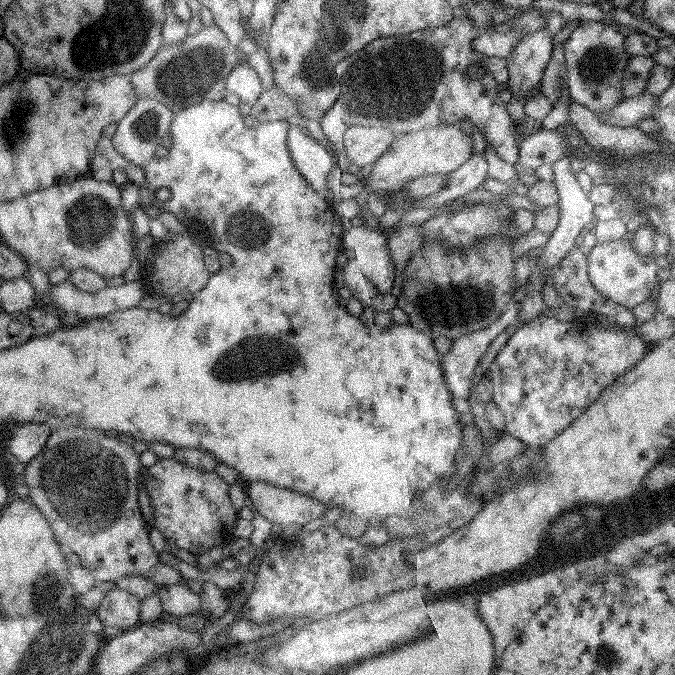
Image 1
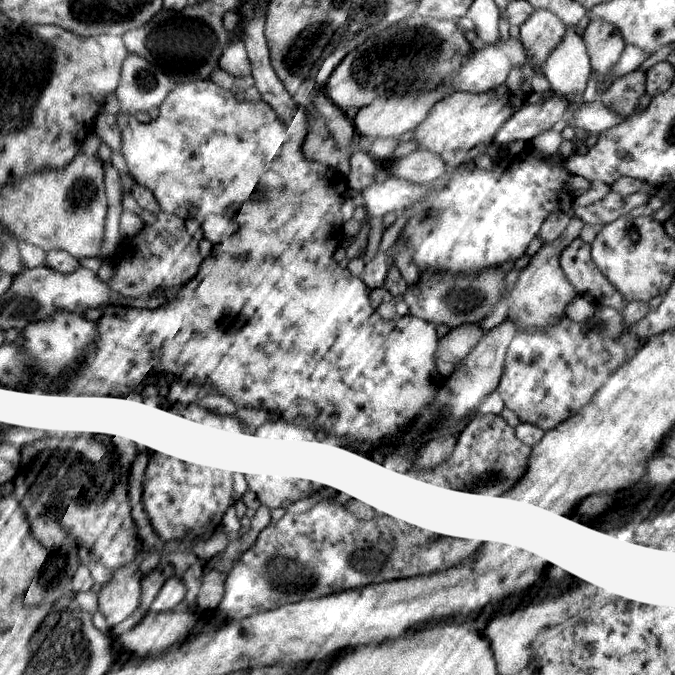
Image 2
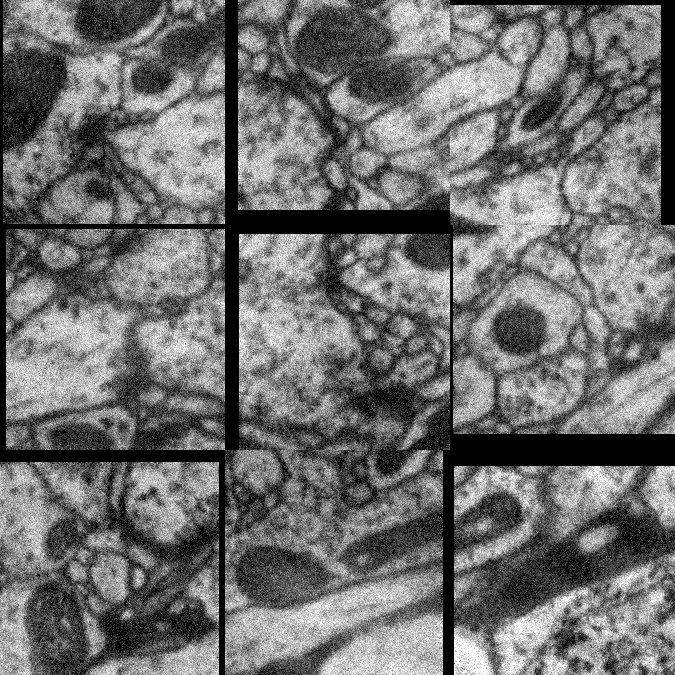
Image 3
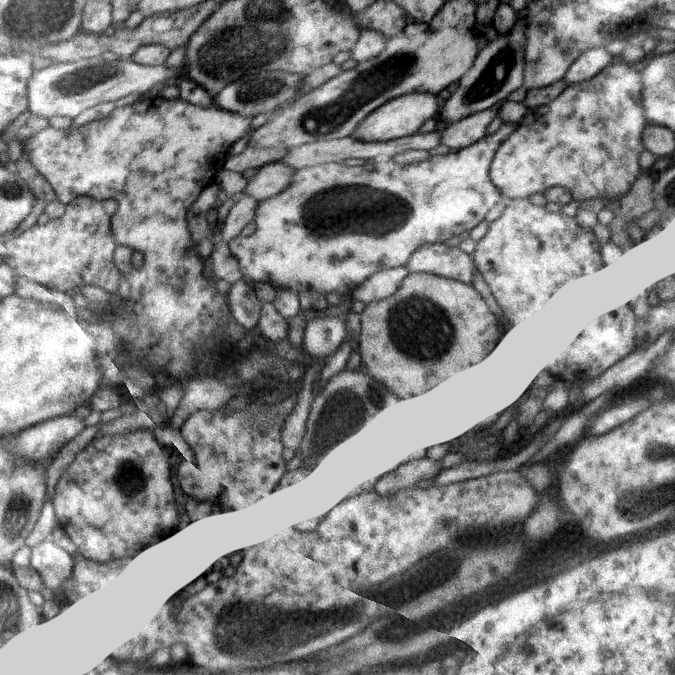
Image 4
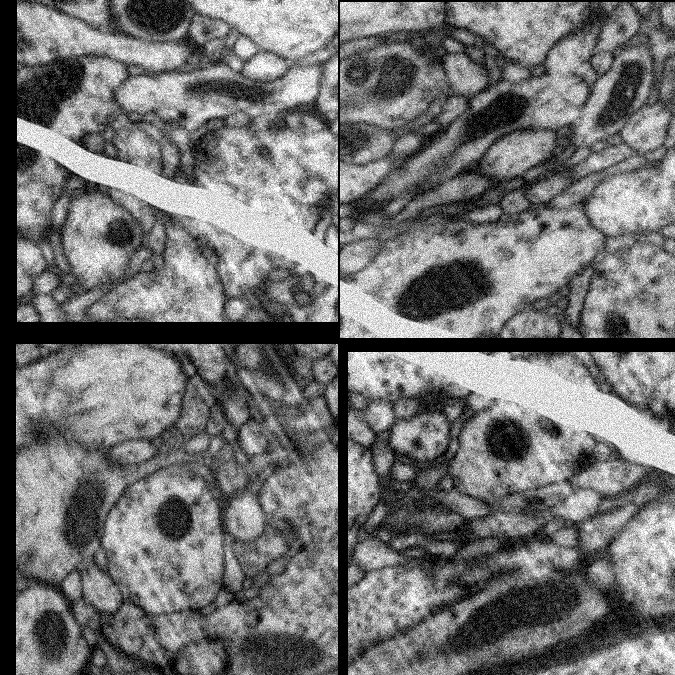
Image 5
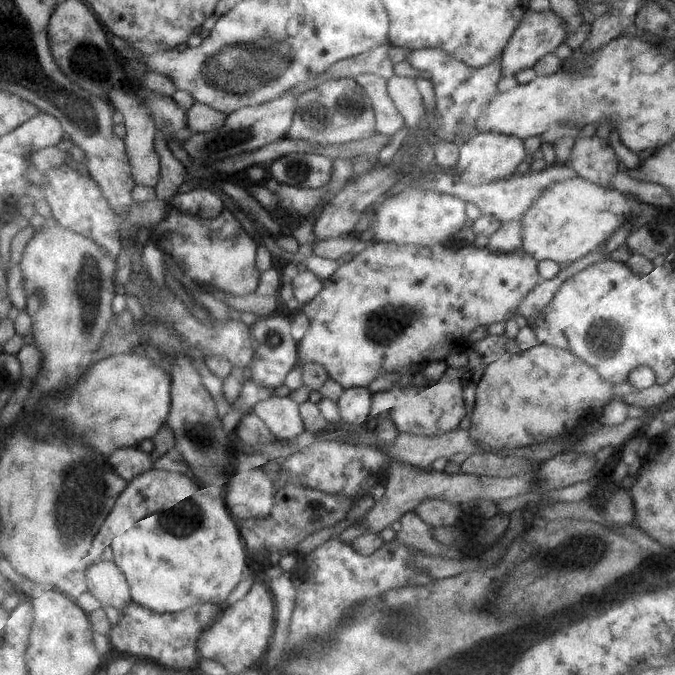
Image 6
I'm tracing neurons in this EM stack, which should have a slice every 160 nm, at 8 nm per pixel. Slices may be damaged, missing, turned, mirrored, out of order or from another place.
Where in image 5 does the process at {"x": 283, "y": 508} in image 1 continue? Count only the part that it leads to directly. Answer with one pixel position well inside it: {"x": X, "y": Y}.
{"x": 244, "y": 517}

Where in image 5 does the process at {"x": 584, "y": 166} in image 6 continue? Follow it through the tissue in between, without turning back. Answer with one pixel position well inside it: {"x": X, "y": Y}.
{"x": 647, "y": 129}

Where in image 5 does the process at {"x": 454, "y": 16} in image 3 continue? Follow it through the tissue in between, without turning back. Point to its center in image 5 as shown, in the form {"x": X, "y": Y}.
{"x": 465, "y": 79}

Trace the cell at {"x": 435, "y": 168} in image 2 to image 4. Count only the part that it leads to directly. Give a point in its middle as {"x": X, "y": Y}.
{"x": 272, "y": 178}

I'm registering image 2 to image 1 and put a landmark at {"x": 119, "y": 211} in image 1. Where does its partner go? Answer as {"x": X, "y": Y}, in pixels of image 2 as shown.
{"x": 113, "y": 195}

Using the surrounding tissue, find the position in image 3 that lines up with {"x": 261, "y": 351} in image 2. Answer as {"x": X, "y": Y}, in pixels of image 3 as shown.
{"x": 264, "y": 389}

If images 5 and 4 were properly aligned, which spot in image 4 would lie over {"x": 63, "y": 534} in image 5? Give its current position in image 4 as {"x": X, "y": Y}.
{"x": 7, "y": 500}

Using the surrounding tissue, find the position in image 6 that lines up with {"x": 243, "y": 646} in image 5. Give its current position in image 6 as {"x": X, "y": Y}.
{"x": 267, "y": 632}

